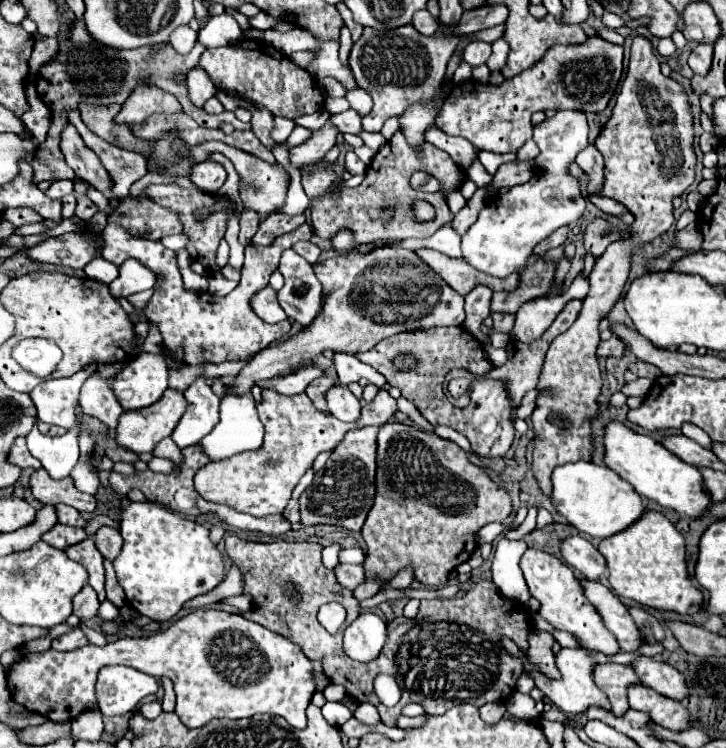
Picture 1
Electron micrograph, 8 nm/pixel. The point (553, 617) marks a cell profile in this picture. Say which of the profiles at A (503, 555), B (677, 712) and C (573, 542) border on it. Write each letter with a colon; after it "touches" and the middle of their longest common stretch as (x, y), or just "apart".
A: touches (523, 574)
B: apart
C: touches (569, 566)

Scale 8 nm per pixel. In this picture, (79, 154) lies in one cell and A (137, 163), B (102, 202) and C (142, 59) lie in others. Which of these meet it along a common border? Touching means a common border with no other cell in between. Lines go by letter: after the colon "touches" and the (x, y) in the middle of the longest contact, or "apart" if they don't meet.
A: touches (95, 154)
B: touches (96, 189)
C: touches (63, 154)

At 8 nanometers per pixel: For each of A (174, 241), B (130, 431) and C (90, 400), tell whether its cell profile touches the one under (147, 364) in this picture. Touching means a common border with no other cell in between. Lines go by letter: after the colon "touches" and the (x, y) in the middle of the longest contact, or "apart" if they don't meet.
A: apart
B: touches (146, 405)
C: touches (117, 398)

